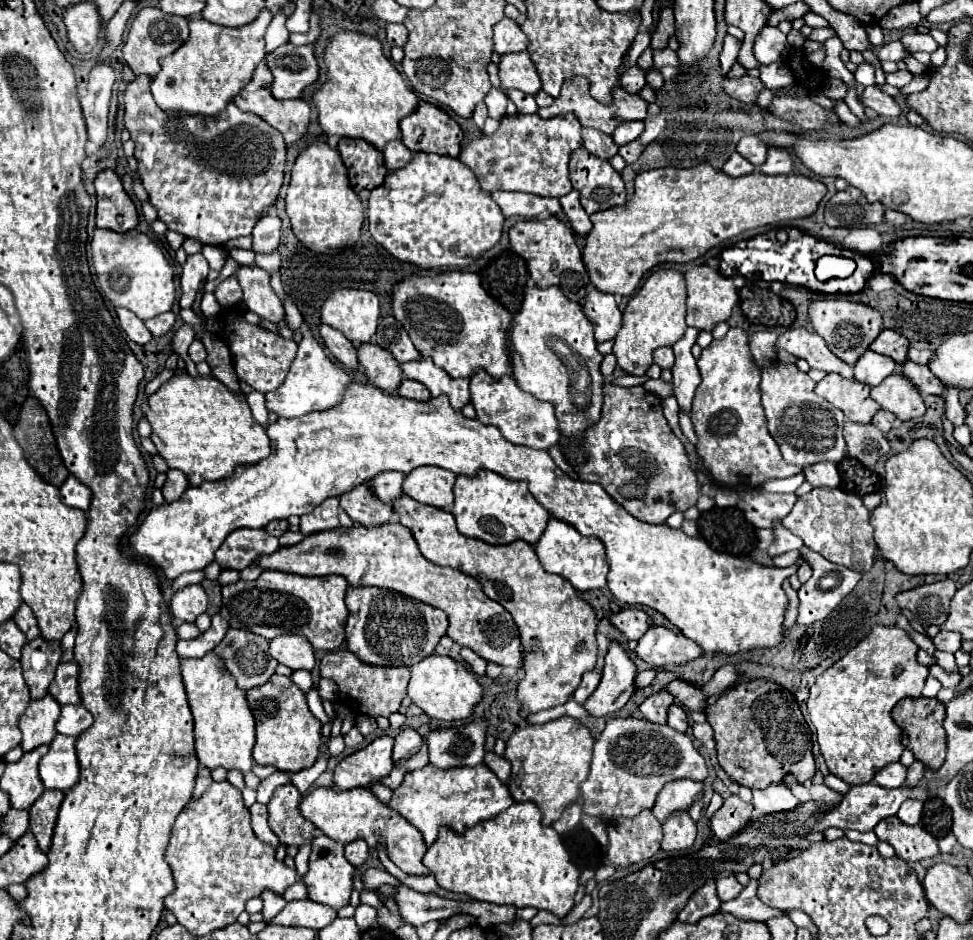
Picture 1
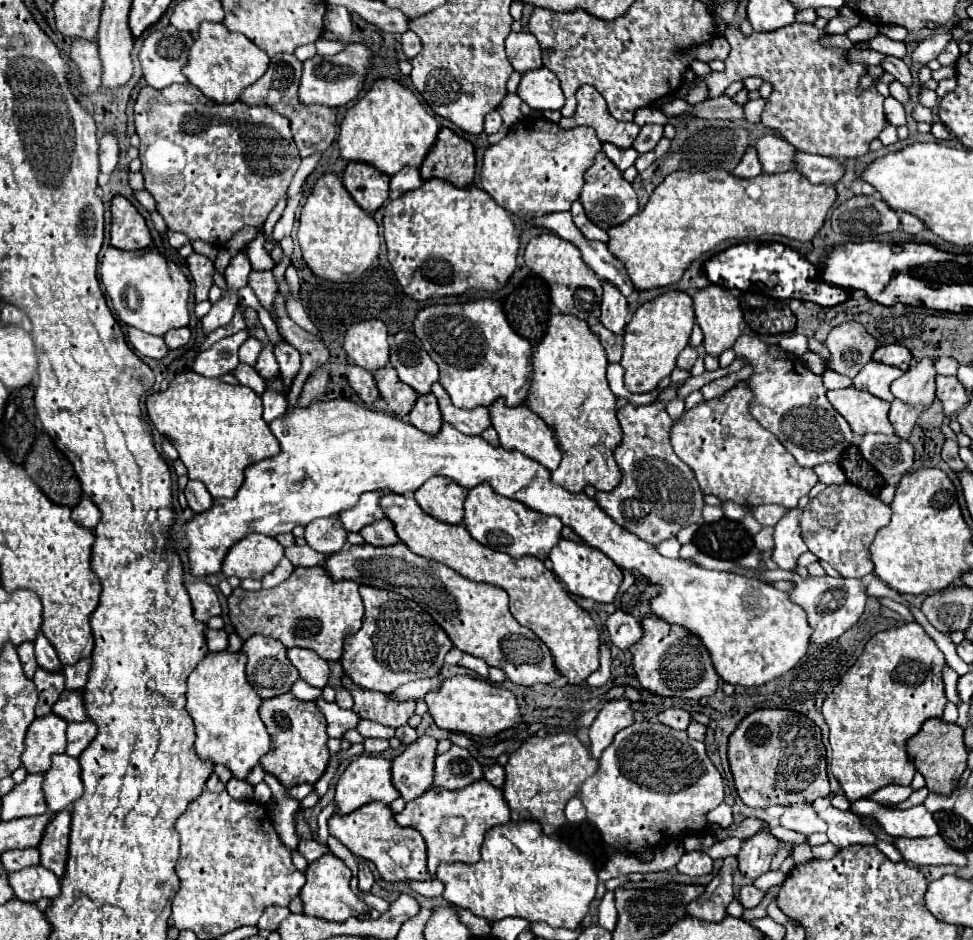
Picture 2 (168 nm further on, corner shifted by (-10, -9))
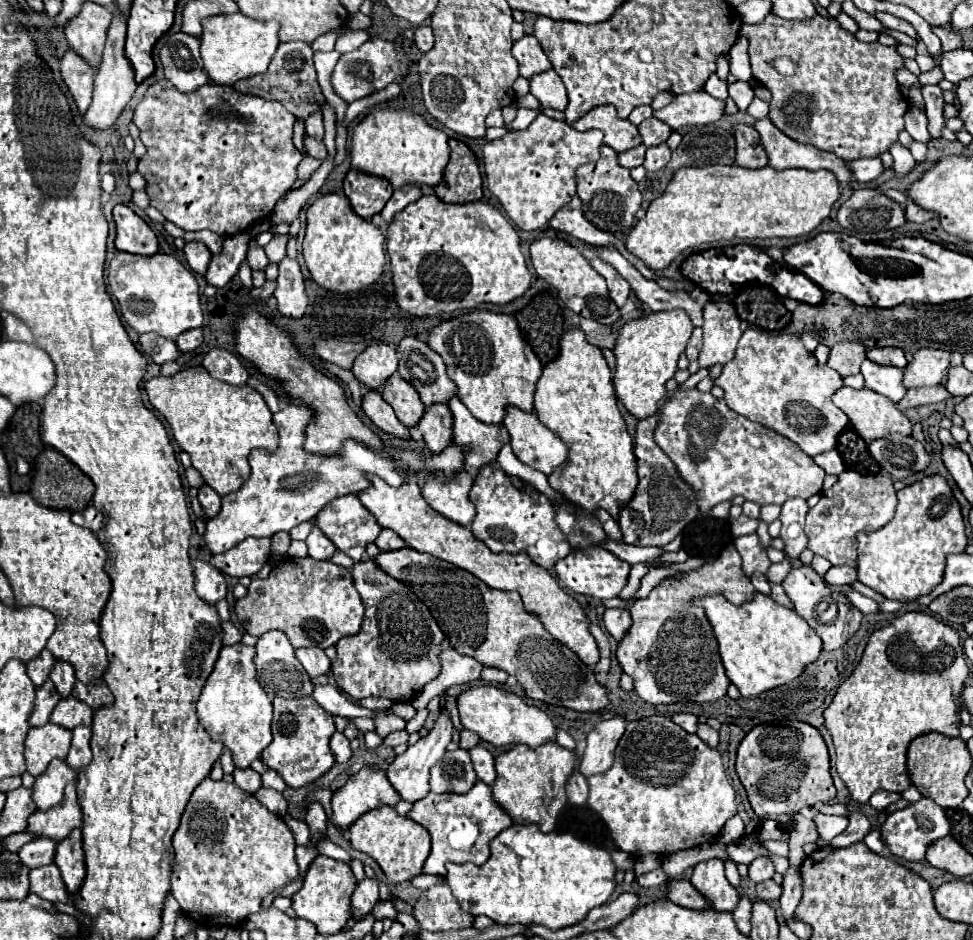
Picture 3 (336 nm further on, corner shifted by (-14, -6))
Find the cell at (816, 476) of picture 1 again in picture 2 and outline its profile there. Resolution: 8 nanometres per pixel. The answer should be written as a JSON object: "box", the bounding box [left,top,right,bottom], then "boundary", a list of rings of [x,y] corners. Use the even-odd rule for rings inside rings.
{"box":[814,462,846,484],"boundary":[[[836,462],[820,464],[820,466],[814,468],[814,472],[818,474],[818,480],[824,482],[824,484],[844,484],[844,482],[846,482],[844,470],[842,470],[840,464],[836,464]]]}

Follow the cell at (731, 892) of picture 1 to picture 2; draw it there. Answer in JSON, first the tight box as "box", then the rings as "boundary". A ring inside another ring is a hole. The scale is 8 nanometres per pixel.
{"box":[740,884,766,908],"boundary":[[[750,884],[740,890],[740,904],[744,908],[756,908],[764,900],[764,896],[766,896],[766,890],[758,890],[754,884]]]}

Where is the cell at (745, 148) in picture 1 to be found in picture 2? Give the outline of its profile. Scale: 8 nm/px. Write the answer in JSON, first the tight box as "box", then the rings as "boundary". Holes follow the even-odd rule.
{"box":[756,134,798,174],"boundary":[[[776,134],[760,136],[756,140],[756,150],[758,150],[758,158],[760,158],[760,164],[766,174],[788,172],[796,164],[798,150]]]}

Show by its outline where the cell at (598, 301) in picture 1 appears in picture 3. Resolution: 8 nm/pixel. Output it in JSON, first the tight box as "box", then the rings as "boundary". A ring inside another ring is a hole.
{"box":[590,257,630,309],"boundary":[[[596,257],[590,259],[590,265],[606,279],[612,301],[618,305],[618,309],[622,309],[624,303],[626,303],[626,299],[628,299],[628,295],[630,295],[630,285],[628,285],[628,281],[626,281],[612,265],[608,265],[608,263],[604,263],[604,261],[596,259]]]}

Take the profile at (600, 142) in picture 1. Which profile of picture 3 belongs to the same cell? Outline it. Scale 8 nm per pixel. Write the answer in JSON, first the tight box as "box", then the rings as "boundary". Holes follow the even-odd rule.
{"box":[618,145,646,169],"boundary":[[[638,145],[638,147],[632,147],[628,151],[622,151],[618,153],[618,163],[626,169],[632,169],[632,167],[638,167],[644,163],[644,153],[646,153],[646,147],[644,145]]]}

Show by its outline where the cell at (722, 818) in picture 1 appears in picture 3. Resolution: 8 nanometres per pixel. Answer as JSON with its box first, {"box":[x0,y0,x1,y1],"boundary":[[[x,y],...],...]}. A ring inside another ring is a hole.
{"box":[748,857,774,883],"boundary":[[[756,857],[756,859],[748,865],[748,877],[750,877],[754,883],[768,881],[768,879],[772,879],[772,875],[774,875],[774,865],[772,865],[772,859],[770,859],[770,857]]]}

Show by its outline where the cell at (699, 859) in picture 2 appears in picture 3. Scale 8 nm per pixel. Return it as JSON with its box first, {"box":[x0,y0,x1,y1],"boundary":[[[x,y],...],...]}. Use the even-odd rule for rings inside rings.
{"box":[690,859,740,911],"boundary":[[[720,859],[698,863],[694,867],[690,881],[696,889],[700,889],[700,893],[704,893],[704,897],[708,897],[714,911],[734,911],[736,909],[740,895],[728,883],[724,875],[724,865]]]}

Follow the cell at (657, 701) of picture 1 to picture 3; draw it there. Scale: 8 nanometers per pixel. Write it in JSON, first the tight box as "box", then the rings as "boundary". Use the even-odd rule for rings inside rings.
{"box":[672,713,698,733],"boundary":[[[676,713],[676,715],[672,717],[672,721],[674,721],[676,725],[680,725],[684,731],[694,733],[694,731],[696,731],[696,723],[698,723],[698,717],[692,715],[692,713]]]}

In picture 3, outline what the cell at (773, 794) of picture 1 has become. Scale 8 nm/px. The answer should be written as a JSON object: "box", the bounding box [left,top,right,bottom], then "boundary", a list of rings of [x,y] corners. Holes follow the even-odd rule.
{"box":[812,813,848,841],"boundary":[[[816,813],[812,817],[812,821],[818,827],[818,833],[824,841],[832,841],[838,833],[842,833],[848,827],[848,817],[834,817],[834,815],[824,815],[824,813]]]}

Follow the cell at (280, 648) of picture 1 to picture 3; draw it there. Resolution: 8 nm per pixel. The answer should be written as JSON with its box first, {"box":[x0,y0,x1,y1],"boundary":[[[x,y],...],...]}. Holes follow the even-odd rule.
{"box":[296,647,330,679],"boundary":[[[308,647],[308,649],[296,649],[296,659],[302,663],[302,667],[306,669],[306,673],[310,675],[310,679],[324,675],[330,671],[330,659],[326,657],[324,649],[320,647]]]}

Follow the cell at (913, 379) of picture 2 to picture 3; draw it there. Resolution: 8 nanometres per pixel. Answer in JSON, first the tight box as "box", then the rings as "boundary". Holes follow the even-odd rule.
{"box":[902,349,950,389],"boundary":[[[920,349],[914,353],[914,359],[904,367],[902,385],[906,389],[940,385],[948,367],[950,367],[950,353],[948,351]]]}

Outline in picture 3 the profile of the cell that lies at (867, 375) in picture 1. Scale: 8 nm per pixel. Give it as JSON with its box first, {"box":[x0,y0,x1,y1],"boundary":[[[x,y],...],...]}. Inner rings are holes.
{"box":[862,359,906,403],"boundary":[[[866,359],[862,363],[862,375],[864,375],[868,389],[888,397],[894,403],[898,403],[898,399],[904,397],[904,393],[906,393],[906,389],[902,387],[902,369],[898,369],[898,367],[876,365]]]}

